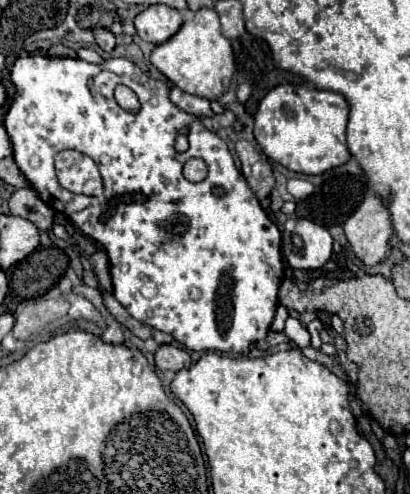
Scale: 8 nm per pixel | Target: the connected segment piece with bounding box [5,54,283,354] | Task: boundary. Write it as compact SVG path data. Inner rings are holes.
M23 56L11 68L11 82L15 86L15 98L5 116L5 128L19 170L47 206L61 206L85 234L105 246L111 264L113 294L127 312L139 322L171 334L189 350L247 354L257 340L263 340L275 318L277 290L283 276L281 232L267 218L243 174L235 168L227 144L215 132L207 130L197 116L175 106L169 100L171 88L165 82L153 80L125 58L105 58L101 64L91 64L79 58ZM103 70L125 76L125 84L141 100L139 112L123 110L93 86L93 78ZM181 128L189 130L189 148L185 152L175 150L175 138ZM61 150L77 150L95 160L103 178L103 198L77 196L61 188L53 166ZM193 156L207 160L209 168L207 178L199 184L185 180L181 174L185 160ZM161 178L167 178L169 186L163 186ZM147 280L157 284L155 296L143 290L143 282Z

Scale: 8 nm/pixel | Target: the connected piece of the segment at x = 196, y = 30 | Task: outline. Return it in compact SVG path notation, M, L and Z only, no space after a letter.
M199 8L195 16L185 20L169 40L157 44L151 52L151 64L183 92L197 94L207 100L219 98L229 88L231 76L235 72L231 42L221 34L219 16L213 8Z

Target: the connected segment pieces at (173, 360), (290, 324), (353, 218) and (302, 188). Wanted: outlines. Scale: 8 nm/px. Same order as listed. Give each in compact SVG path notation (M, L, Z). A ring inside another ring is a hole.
M161 344L157 348L157 352L155 352L155 364L161 370L173 370L173 372L177 372L181 368L191 366L191 356L185 350L177 348L177 346Z
M289 316L287 322L285 322L285 334L287 334L299 348L307 348L309 342L311 342L309 332L307 332L307 330L301 326L301 322L299 322L297 318L293 318L293 316Z
M365 196L359 208L345 220L343 230L351 250L365 266L379 264L393 234L385 200L381 196Z
M291 178L291 180L287 182L287 190L289 190L289 194L293 194L297 200L303 200L303 198L307 198L309 194L313 194L315 187L305 178Z

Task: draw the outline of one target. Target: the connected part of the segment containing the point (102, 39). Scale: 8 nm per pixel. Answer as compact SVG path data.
M95 28L95 40L97 40L99 48L105 52L111 52L115 48L115 36L107 28Z

